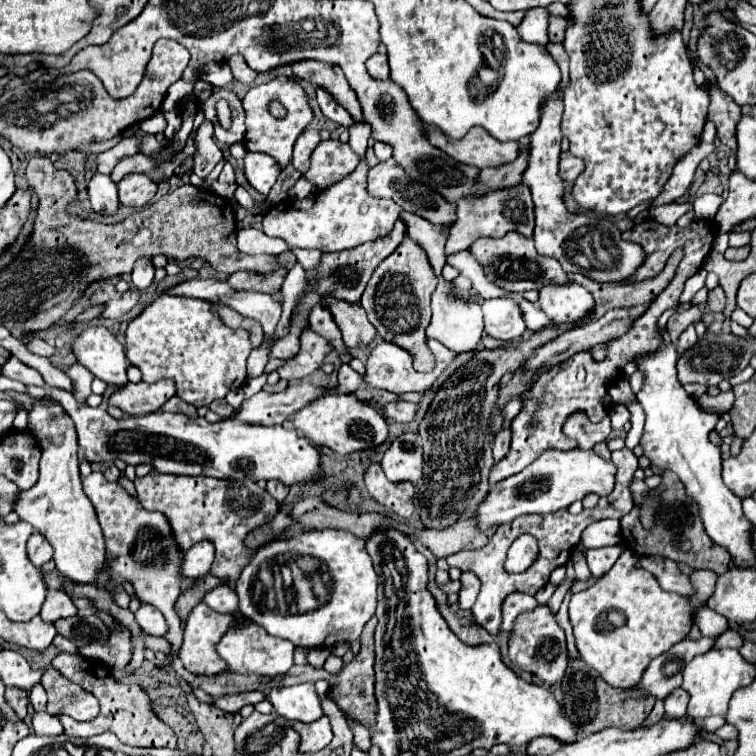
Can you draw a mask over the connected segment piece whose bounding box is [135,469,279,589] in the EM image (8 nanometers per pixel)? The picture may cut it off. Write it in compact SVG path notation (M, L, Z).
M151 471L147 477L135 479L135 489L141 505L147 511L159 511L167 517L175 543L181 553L189 551L195 543L211 541L215 545L215 561L211 575L235 589L239 573L251 561L253 551L245 547L245 537L263 523L269 523L279 511L279 503L259 487L255 481L221 481L215 477L185 477L163 475Z

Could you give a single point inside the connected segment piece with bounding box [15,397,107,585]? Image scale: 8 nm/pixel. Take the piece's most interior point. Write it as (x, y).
(57, 506)

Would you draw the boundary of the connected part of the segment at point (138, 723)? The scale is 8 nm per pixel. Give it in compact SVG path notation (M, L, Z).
M69 653L57 655L53 659L53 667L59 669L59 673L63 677L69 677L71 683L77 683L77 685L93 691L93 695L101 703L99 717L89 721L89 723L79 723L79 721L69 719L69 717L59 717L61 723L63 723L65 735L69 735L69 737L93 737L93 735L99 735L103 731L111 731L125 745L133 745L133 747L169 747L169 749L177 747L177 735L173 733L171 727L167 727L151 711L147 693L143 689L139 689L137 685L123 685L123 683L115 681L107 667L103 667L101 663L95 663L91 659L85 659L81 655L77 655L77 653L73 653L73 655L69 655Z

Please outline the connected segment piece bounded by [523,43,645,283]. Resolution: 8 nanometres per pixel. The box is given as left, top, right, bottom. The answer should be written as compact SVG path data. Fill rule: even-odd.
M549 43L547 51L557 61L563 81L557 89L557 93L545 101L541 109L541 123L535 133L529 135L531 149L529 149L529 167L523 173L523 183L529 185L533 193L535 203L535 245L539 255L553 257L561 263L565 273L581 273L597 283L621 283L623 279L629 279L645 259L643 247L625 241L621 237L621 231L613 221L607 217L597 215L583 215L583 213L571 213L565 207L563 195L565 195L565 183L557 175L559 165L559 153L561 153L561 115L563 115L563 89L569 85L569 57L563 49L563 45Z

